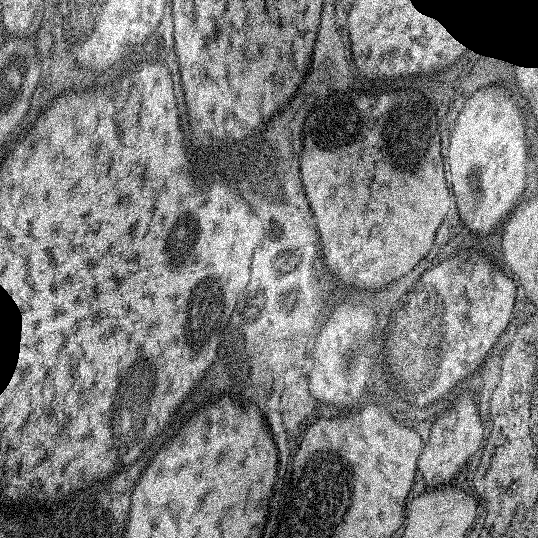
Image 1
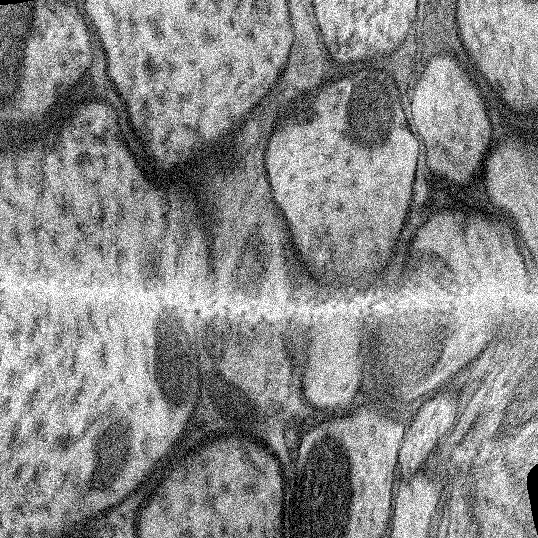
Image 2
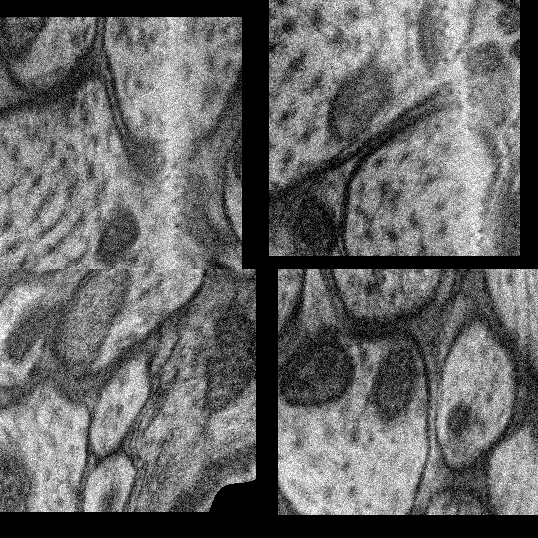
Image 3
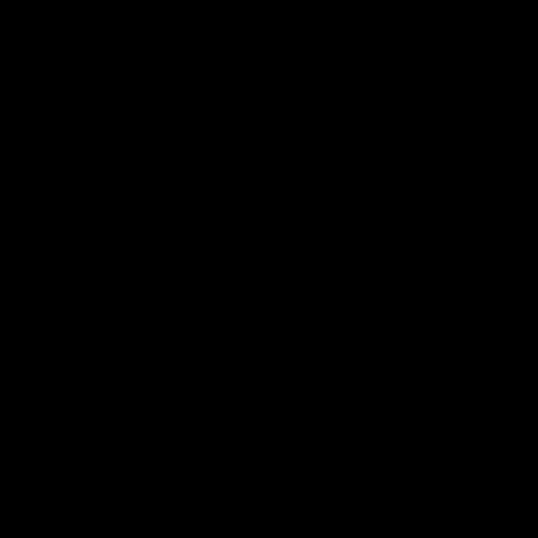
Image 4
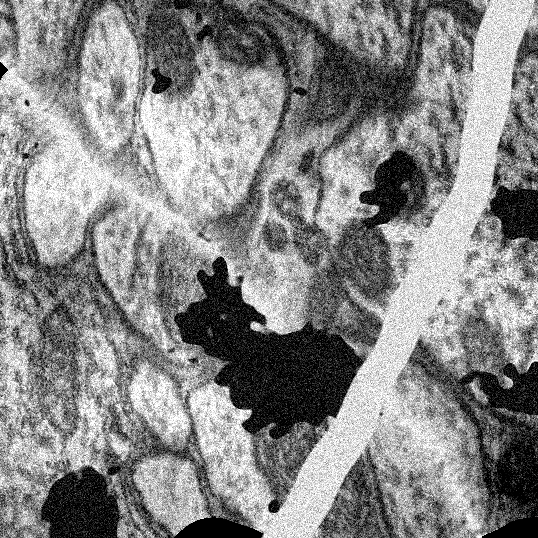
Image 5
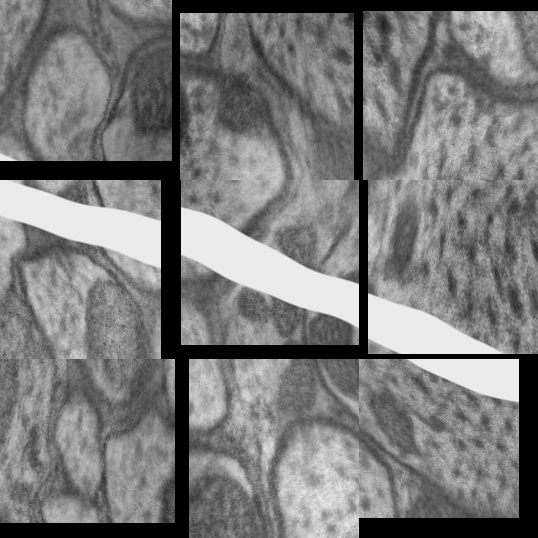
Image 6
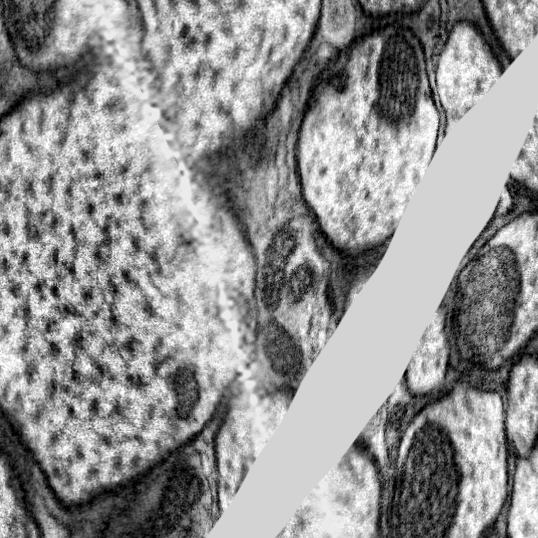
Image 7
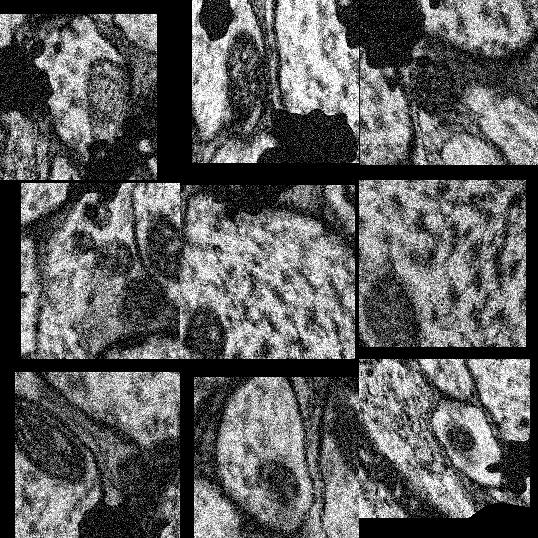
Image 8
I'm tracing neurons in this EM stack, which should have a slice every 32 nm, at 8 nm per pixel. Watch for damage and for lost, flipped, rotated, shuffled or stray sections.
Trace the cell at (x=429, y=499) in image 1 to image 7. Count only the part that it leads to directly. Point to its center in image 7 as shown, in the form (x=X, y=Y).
(x=534, y=484)

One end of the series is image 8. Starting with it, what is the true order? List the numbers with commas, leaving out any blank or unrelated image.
8, 3, 1, 5, 6, 2, 7

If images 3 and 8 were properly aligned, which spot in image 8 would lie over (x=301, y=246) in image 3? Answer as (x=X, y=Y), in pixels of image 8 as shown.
(x=462, y=106)

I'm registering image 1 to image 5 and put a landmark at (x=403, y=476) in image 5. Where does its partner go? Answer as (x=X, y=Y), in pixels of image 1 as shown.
(x=236, y=508)

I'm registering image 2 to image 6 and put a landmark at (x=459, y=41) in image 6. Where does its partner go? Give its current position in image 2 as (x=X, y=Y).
(x=82, y=67)

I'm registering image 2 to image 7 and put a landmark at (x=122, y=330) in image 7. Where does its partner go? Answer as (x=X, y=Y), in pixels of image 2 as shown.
(x=75, y=381)

